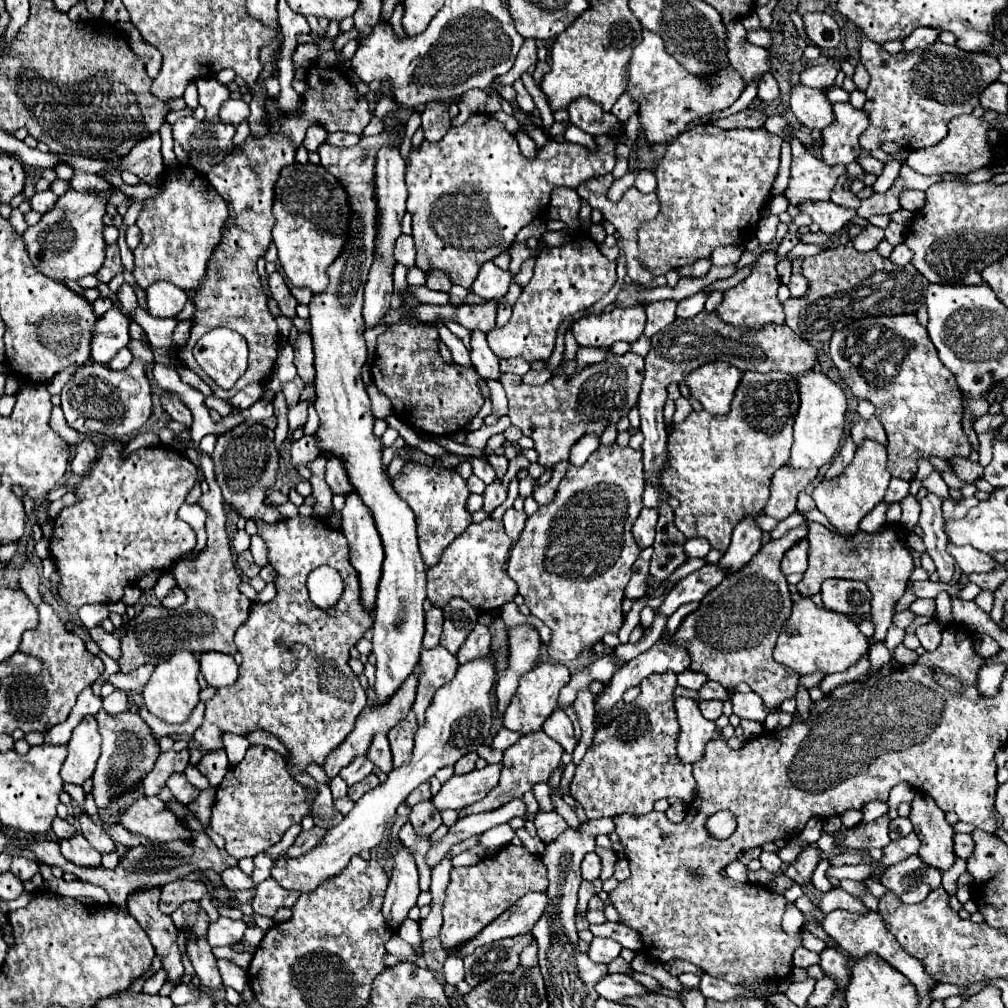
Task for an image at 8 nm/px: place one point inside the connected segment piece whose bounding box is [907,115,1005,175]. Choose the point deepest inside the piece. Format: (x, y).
(965, 148)

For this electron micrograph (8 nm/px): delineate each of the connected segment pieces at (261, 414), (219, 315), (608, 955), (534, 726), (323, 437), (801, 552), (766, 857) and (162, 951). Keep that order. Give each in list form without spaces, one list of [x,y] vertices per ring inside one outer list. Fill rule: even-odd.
[[[259,399],[259,401],[253,403],[249,409],[245,409],[245,413],[247,413],[253,421],[265,421],[265,419],[273,417],[273,403],[263,403],[263,399]]]
[[[311,65],[307,69],[305,81],[309,89],[303,95],[303,103],[289,117],[283,119],[283,125],[275,135],[269,133],[263,139],[253,139],[249,135],[243,145],[235,147],[231,155],[227,155],[219,165],[215,165],[207,173],[209,183],[229,205],[229,231],[223,237],[219,251],[211,259],[213,261],[209,265],[211,275],[207,275],[201,287],[191,293],[193,299],[201,299],[201,311],[193,315],[191,337],[187,345],[177,351],[177,359],[185,361],[185,367],[189,367],[191,371],[195,371],[199,377],[207,381],[207,373],[193,359],[191,353],[193,345],[199,341],[199,337],[203,337],[207,331],[215,327],[237,329],[249,345],[249,365],[233,389],[223,391],[217,383],[211,383],[213,393],[219,399],[229,399],[241,389],[245,389],[247,385],[267,381],[279,353],[279,335],[273,333],[273,327],[277,327],[277,323],[267,309],[267,297],[261,289],[261,279],[255,265],[257,259],[265,255],[271,243],[271,229],[275,225],[275,217],[271,213],[273,187],[279,177],[279,171],[295,161],[295,149],[301,145],[305,131],[311,123],[319,123],[327,131],[343,129],[347,133],[357,133],[357,135],[361,135],[365,125],[369,123],[369,107],[363,95],[357,93],[357,89],[349,83],[347,75],[341,69],[337,67],[323,69]]]
[[[593,939],[591,941],[591,947],[589,947],[589,959],[595,961],[595,963],[611,963],[619,953],[621,953],[623,947],[619,947],[617,941],[613,939]]]
[[[539,663],[535,669],[525,673],[519,679],[519,689],[505,711],[503,725],[521,735],[541,731],[545,719],[557,709],[557,697],[559,697],[559,691],[567,685],[567,679],[569,679],[569,669],[561,663]]]
[[[373,135],[373,137],[361,137],[361,141],[355,147],[349,149],[339,149],[323,143],[319,147],[321,155],[321,165],[335,175],[337,179],[343,181],[347,193],[349,193],[349,203],[353,211],[351,219],[351,233],[349,241],[339,255],[339,259],[327,269],[329,275],[329,289],[323,291],[321,295],[313,295],[309,303],[311,311],[311,337],[313,337],[313,351],[315,351],[315,387],[317,387],[317,397],[315,397],[315,409],[319,415],[319,429],[315,433],[315,439],[319,443],[319,453],[321,457],[337,457],[345,465],[345,473],[349,477],[349,483],[353,491],[361,497],[361,501],[369,507],[373,521],[377,525],[377,531],[381,535],[383,547],[385,547],[385,563],[383,563],[383,575],[379,581],[379,593],[377,593],[377,607],[375,607],[375,621],[373,621],[373,655],[377,657],[377,681],[375,681],[375,693],[377,699],[373,703],[385,703],[397,689],[399,685],[415,671],[415,665],[419,661],[419,651],[421,651],[421,641],[425,633],[425,611],[423,611],[423,601],[427,597],[427,565],[423,563],[421,551],[419,551],[419,541],[417,541],[417,523],[415,523],[415,513],[399,497],[395,491],[387,471],[383,469],[383,443],[381,437],[373,433],[373,423],[375,417],[371,413],[371,401],[365,389],[365,383],[361,379],[361,367],[367,361],[367,347],[363,339],[363,317],[361,317],[361,307],[363,307],[363,287],[367,283],[367,273],[371,269],[373,259],[373,243],[375,243],[375,199],[373,199],[373,189],[375,189],[375,155],[383,143],[391,143],[393,139],[389,135]]]
[[[807,539],[795,543],[795,547],[787,549],[787,555],[781,559],[781,571],[785,575],[803,573],[807,569]]]
[[[763,851],[759,859],[763,863],[763,869],[767,869],[769,873],[777,873],[783,863],[778,855],[772,852]]]
[[[149,887],[147,891],[135,891],[127,897],[129,915],[145,929],[155,953],[163,959],[163,969],[169,971],[171,981],[183,977],[181,953],[177,949],[177,933],[169,915],[159,911],[161,887]]]

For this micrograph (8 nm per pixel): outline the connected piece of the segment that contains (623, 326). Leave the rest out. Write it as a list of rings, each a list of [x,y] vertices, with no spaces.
[[[644,306],[587,315],[573,323],[571,333],[581,347],[611,347],[615,341],[635,341],[645,329]]]

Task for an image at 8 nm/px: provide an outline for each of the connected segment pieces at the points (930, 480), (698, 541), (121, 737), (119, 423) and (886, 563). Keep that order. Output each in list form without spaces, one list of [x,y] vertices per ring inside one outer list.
[[[933,471],[923,480],[922,487],[926,488],[931,493],[935,493],[942,498],[943,501],[950,496],[949,487],[944,482],[941,475],[936,471]]]
[[[693,537],[693,539],[687,539],[687,543],[685,543],[685,551],[687,551],[687,555],[707,555],[709,553],[709,541],[707,539],[703,539],[703,537]]]
[[[99,711],[97,723],[101,727],[105,749],[101,749],[101,757],[93,773],[93,797],[97,807],[107,807],[111,797],[133,787],[153,769],[153,763],[157,761],[161,751],[149,725],[139,717],[139,713],[121,713],[117,717],[109,717],[105,711]]]
[[[129,341],[133,354],[127,369],[115,371],[101,363],[87,363],[79,367],[61,391],[61,409],[67,423],[81,435],[105,435],[113,439],[123,439],[137,431],[151,415],[151,387],[147,379],[147,368],[153,365],[153,351],[147,341]]]
[[[809,523],[809,569],[803,573],[803,579],[797,583],[797,591],[803,597],[819,593],[819,587],[825,579],[839,577],[839,579],[859,579],[863,581],[869,591],[873,593],[871,615],[875,623],[875,635],[869,643],[877,643],[885,639],[885,633],[893,619],[893,605],[903,597],[907,581],[913,573],[913,557],[909,555],[907,543],[903,543],[899,529],[893,525],[885,525],[881,533],[857,533],[855,539],[843,539],[831,533],[821,523]]]

